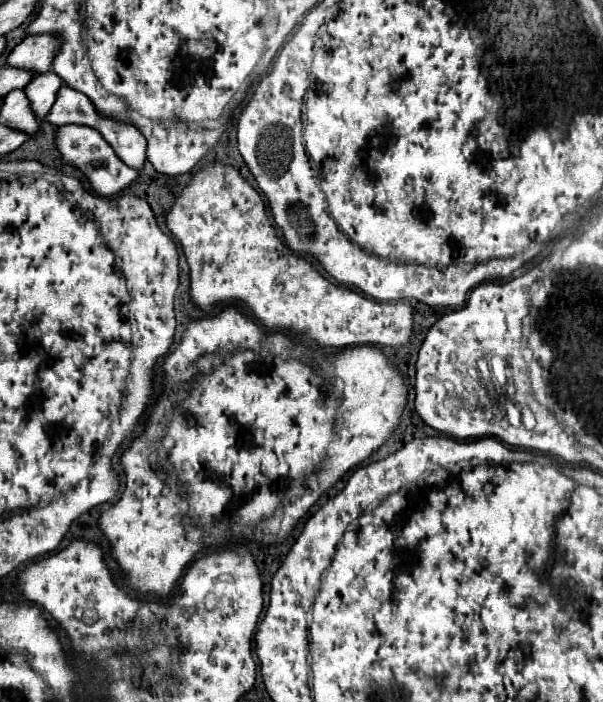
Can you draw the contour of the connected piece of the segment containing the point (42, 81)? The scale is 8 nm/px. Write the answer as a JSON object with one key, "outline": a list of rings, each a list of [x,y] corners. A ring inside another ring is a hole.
{"outline":[[[48,71],[48,73],[36,75],[32,83],[24,87],[24,93],[30,99],[30,107],[36,111],[38,121],[46,119],[50,107],[54,105],[54,97],[62,85],[64,85],[62,79],[58,75],[52,75],[52,71]]]}

